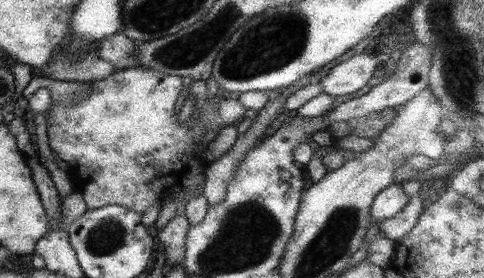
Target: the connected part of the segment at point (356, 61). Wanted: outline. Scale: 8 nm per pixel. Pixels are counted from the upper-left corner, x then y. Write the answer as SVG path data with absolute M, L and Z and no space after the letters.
M365 51L338 63L319 82L323 93L335 99L361 90L374 75L380 73L381 66L377 56L367 55Z

